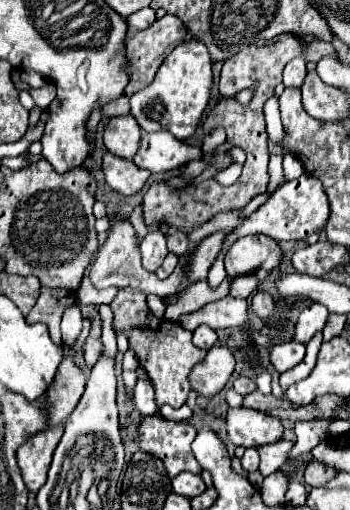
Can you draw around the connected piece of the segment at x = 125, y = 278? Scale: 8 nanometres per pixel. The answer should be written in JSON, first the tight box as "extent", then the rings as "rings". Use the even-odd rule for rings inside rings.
{"extent":[89,219,187,297],"rings":[[[121,219],[121,221],[111,221],[111,233],[109,233],[105,245],[101,247],[101,251],[97,253],[97,257],[95,257],[95,261],[93,261],[91,269],[89,269],[89,279],[91,279],[91,283],[93,283],[93,287],[97,291],[107,289],[111,285],[119,285],[121,289],[129,287],[129,289],[143,291],[143,293],[157,293],[161,297],[177,297],[179,293],[183,293],[187,289],[187,285],[183,283],[185,265],[187,265],[187,255],[181,257],[175,273],[169,279],[163,279],[163,281],[157,279],[155,273],[149,273],[147,269],[143,269],[133,225],[129,221],[125,221],[125,219]]]}

